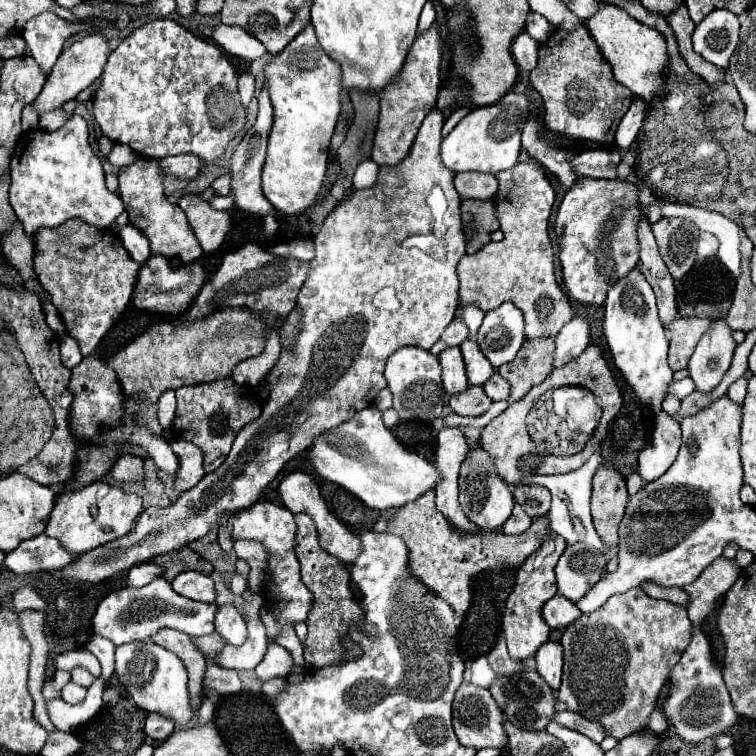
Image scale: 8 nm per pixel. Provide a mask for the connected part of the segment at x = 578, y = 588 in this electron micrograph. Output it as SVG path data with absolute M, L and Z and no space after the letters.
M569 545L555 567L559 595L577 603L603 577L605 563L607 557L603 553Z

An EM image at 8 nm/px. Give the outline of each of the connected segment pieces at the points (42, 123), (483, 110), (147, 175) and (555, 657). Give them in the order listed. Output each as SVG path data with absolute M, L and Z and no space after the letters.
M59 107L57 111L49 111L47 115L43 115L43 117L39 119L39 127L45 129L45 131L55 131L55 129L59 129L65 121L67 121L67 115L65 115L63 109Z
M509 91L507 95L503 95L499 103L475 107L441 141L441 161L453 173L463 173L463 171L499 173L499 171L511 169L519 161L521 129L525 125L527 111L529 111L527 97L515 91Z
M141 157L133 165L121 167L119 191L121 191L119 195L125 203L125 211L129 213L129 221L147 235L147 239L151 241L151 251L155 255L163 255L167 259L179 257L183 263L193 263L201 257L203 249L197 243L197 239L185 219L185 213L181 211L179 205L169 203L163 193L163 173L161 173L157 159Z
M553 641L543 643L535 653L535 669L553 691L557 691L561 685L561 667L563 667L561 645Z

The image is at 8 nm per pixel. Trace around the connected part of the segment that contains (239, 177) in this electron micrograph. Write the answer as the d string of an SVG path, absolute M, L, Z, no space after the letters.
M263 89L259 95L259 115L255 125L247 131L243 141L237 145L233 157L231 157L231 195L235 197L235 207L241 211L247 211L257 217L267 217L273 213L273 205L265 199L261 191L261 167L265 163L265 149L267 149L267 137L273 125L273 105L269 103L269 93Z

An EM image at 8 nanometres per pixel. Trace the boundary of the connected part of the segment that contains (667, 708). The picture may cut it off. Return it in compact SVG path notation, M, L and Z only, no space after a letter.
M693 627L691 643L683 651L679 663L671 669L669 683L671 689L663 703L663 713L671 723L673 731L685 743L701 743L709 737L729 731L737 723L737 713L731 705L731 697L723 681L723 671L715 663L711 641L701 627Z

